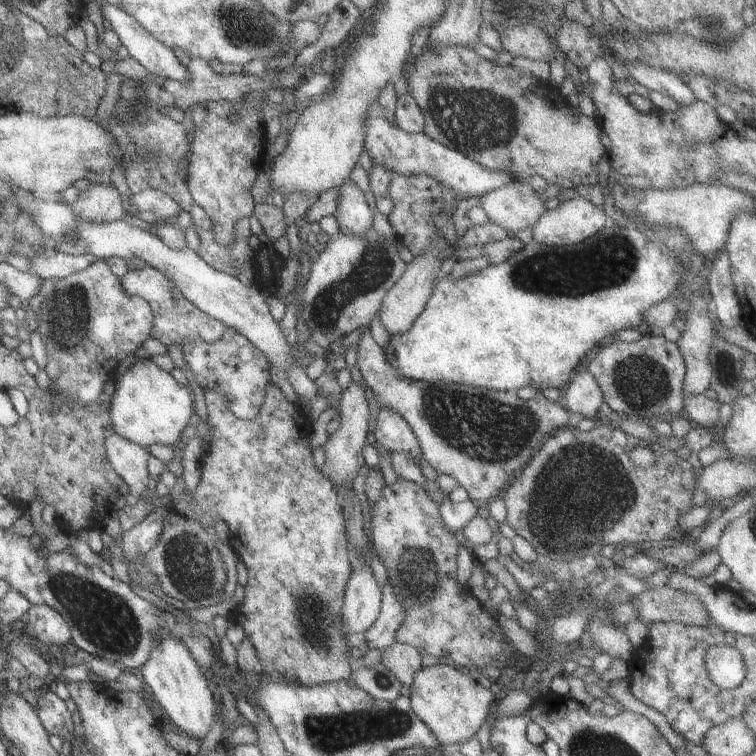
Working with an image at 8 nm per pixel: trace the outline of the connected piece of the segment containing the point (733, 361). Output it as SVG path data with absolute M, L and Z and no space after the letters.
M714 335L710 347L712 378L710 387L716 391L717 400L732 405L741 397L744 384L743 358L746 350Z

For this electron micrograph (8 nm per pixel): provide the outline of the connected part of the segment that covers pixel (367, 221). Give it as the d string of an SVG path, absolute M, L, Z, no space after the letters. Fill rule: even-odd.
M347 179L338 187L338 208L334 213L340 226L340 233L363 236L373 226L373 212L370 210L364 192Z

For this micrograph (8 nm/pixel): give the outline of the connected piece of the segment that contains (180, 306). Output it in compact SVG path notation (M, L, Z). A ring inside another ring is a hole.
M146 265L145 268L136 271L129 270L125 276L119 279L119 282L127 294L138 296L150 304L154 316L151 338L159 340L167 347L184 341L193 341L198 337L205 341L214 341L228 328L226 324L201 312L181 294L181 291L171 283L164 272L151 265Z

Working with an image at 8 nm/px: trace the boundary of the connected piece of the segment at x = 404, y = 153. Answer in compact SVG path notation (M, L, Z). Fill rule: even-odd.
M371 113L367 118L365 131L365 150L368 150L374 163L383 164L394 173L402 175L424 175L434 178L436 182L442 181L455 190L456 195L469 199L474 196L480 198L488 190L504 188L514 183L514 178L504 172L492 172L482 168L480 164L470 160L460 151L448 149L442 144L432 141L423 133L406 133L396 126L391 126L386 118L379 113Z

